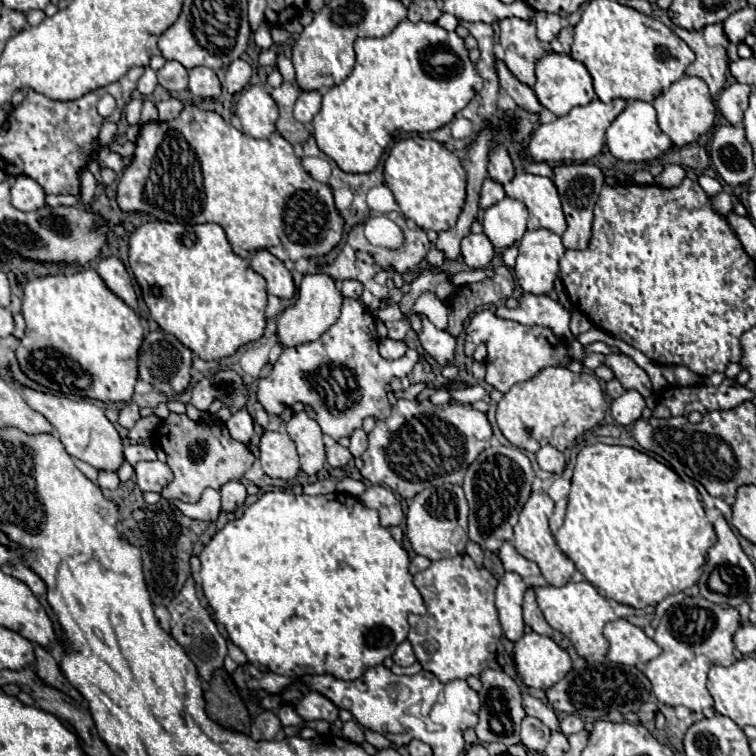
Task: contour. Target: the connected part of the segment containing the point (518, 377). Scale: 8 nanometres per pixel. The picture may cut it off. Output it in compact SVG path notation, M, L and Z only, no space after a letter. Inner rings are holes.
M494 307L476 313L466 327L466 355L472 355L472 351L480 343L484 343L488 349L484 381L494 389L498 389L500 393L506 393L514 383L536 377L546 367L568 367L572 363L568 345L560 337L556 337L552 329L538 327L538 325L530 327L518 321L502 319L496 315Z

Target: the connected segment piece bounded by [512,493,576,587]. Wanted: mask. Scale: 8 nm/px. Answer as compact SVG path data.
M532 493L530 499L526 501L524 509L520 511L520 519L518 519L516 527L514 527L512 545L516 547L516 551L522 557L526 557L528 561L534 561L540 567L540 573L544 575L548 585L562 587L572 579L572 573L576 569L574 569L574 563L558 549L558 545L556 545L556 541L554 541L554 537L550 533L548 519L550 519L552 511L554 511L554 501L546 493Z

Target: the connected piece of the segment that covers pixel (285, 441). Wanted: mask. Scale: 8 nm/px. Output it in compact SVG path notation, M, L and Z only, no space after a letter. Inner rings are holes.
M264 431L260 437L260 463L272 479L294 479L300 471L296 445L286 431Z

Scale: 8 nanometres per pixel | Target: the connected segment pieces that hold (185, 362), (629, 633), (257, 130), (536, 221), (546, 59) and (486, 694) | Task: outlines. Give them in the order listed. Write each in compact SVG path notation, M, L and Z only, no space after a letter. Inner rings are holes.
M156 331L144 337L144 343L138 355L138 373L140 373L138 377L150 383L156 391L164 393L168 399L174 399L176 395L184 393L190 383L190 369L192 369L192 351L184 347L174 335Z
M626 619L612 621L604 627L604 637L610 643L608 659L622 665L640 665L648 663L660 655L660 647L636 625Z
M264 85L246 87L236 105L236 115L242 121L242 133L264 139L274 133L278 107Z
M518 173L510 183L504 185L508 197L522 201L528 207L528 229L548 229L556 235L566 231L566 219L562 213L560 197L554 183L548 177L530 173Z
M556 53L544 55L536 65L536 79L538 81L534 85L534 93L536 93L538 101L558 117L566 115L576 105L590 103L596 97L588 69L568 55L556 55Z
M500 669L484 671L484 675L480 675L480 681L482 689L478 695L482 701L482 709L480 709L480 721L476 725L476 735L480 743L504 743L506 747L520 743L520 723L526 717L526 711L522 707L520 685Z

